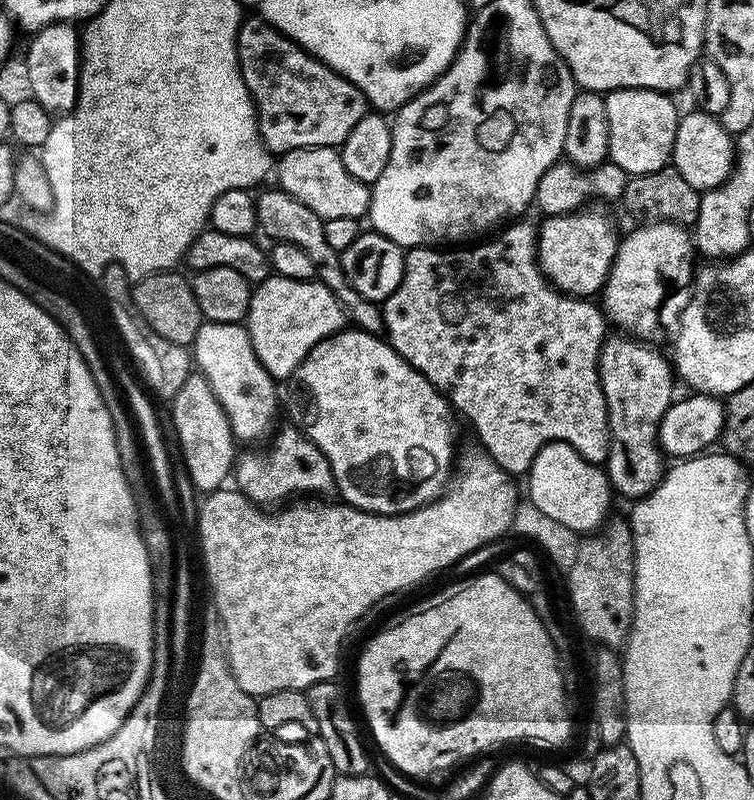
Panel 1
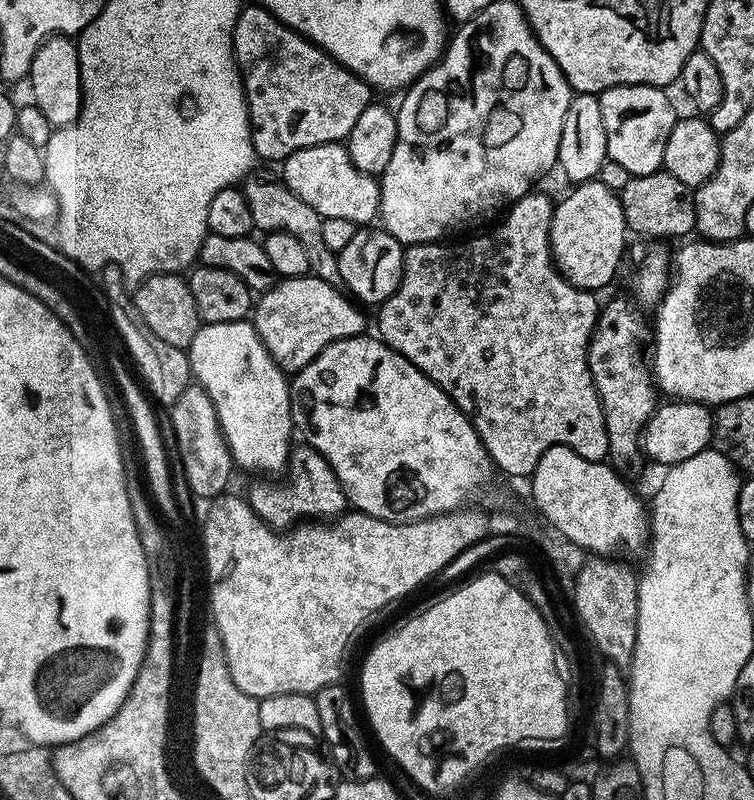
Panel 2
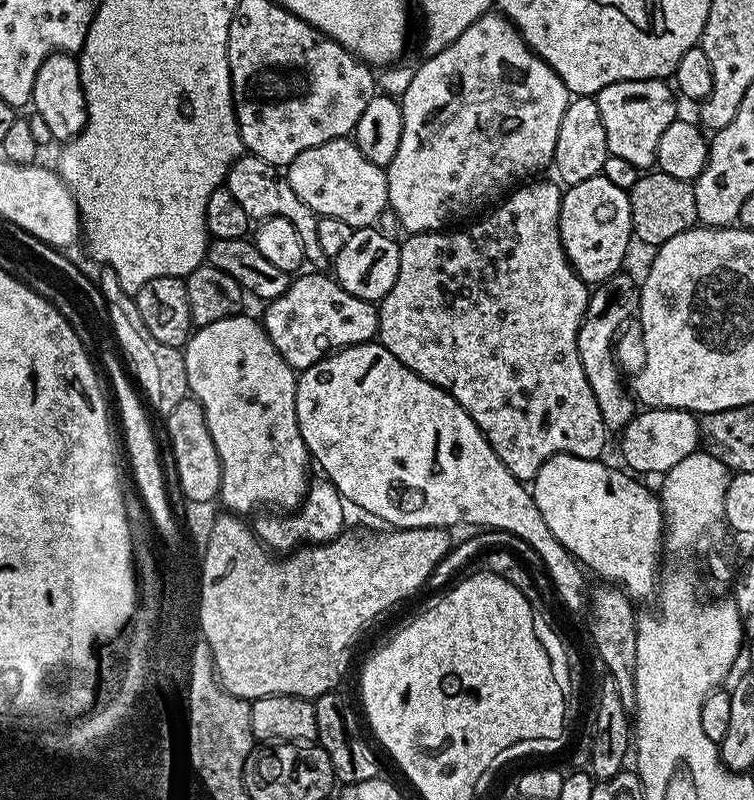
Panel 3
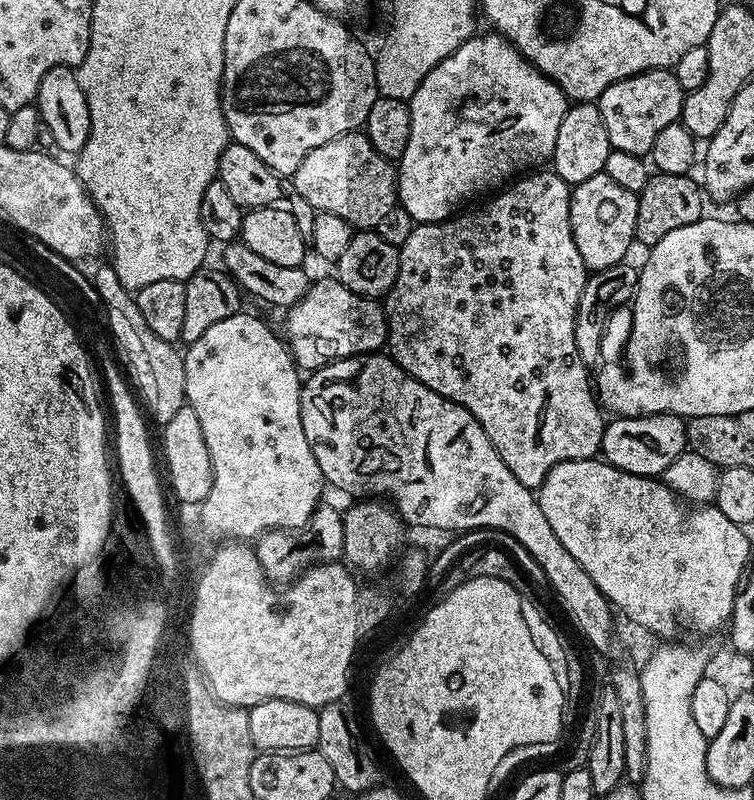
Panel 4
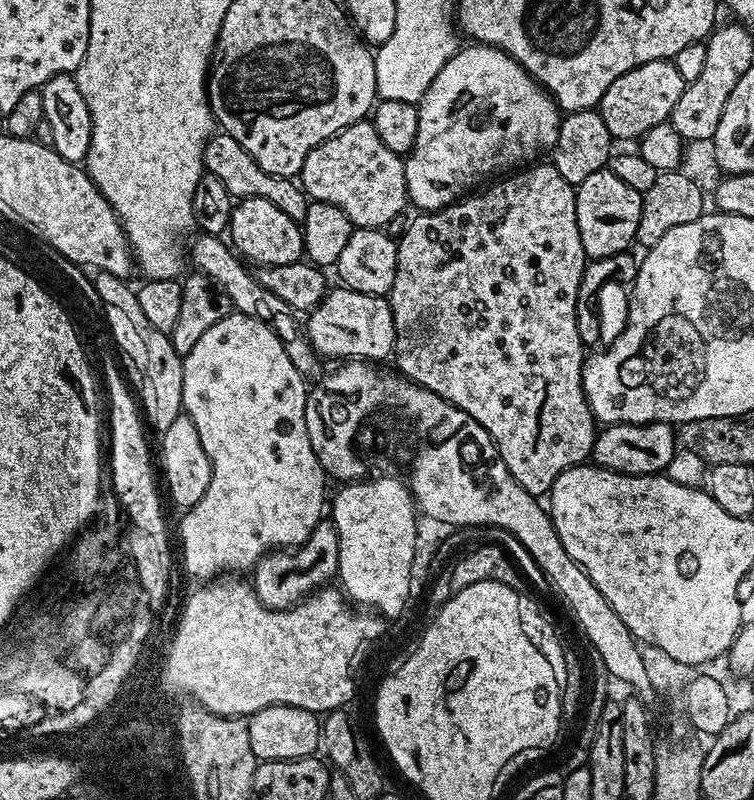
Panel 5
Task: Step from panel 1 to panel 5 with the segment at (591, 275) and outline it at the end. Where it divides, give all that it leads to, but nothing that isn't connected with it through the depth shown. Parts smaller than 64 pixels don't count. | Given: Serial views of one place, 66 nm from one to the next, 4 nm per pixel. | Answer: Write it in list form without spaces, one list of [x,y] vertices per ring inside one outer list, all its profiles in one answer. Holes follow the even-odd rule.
[[[611,170],[590,174],[590,178],[575,185],[575,189],[578,238],[582,238],[585,257],[597,260],[629,251],[636,238],[638,218],[642,218],[643,195],[638,190],[630,190]]]

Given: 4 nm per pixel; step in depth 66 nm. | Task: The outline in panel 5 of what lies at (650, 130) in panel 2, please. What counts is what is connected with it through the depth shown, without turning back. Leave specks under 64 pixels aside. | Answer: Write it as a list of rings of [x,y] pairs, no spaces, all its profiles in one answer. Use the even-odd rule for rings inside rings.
[[[655,60],[646,62],[616,79],[606,94],[602,94],[598,111],[602,122],[606,122],[606,130],[610,130],[613,141],[639,141],[651,128],[665,123],[671,117],[678,98],[682,98],[684,89],[682,74],[678,74],[678,66],[672,60]]]

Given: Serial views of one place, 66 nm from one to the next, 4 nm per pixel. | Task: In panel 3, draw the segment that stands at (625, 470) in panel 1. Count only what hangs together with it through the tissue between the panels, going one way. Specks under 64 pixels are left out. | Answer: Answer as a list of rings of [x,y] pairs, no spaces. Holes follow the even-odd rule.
[[[621,270],[591,289],[586,314],[578,330],[578,358],[582,362],[582,370],[586,370],[586,382],[590,382],[590,390],[594,390],[598,410],[602,410],[604,424],[612,434],[624,429],[634,415],[634,396],[626,380],[620,377],[620,364],[612,349],[616,344],[616,331],[640,311],[640,284],[626,273]]]

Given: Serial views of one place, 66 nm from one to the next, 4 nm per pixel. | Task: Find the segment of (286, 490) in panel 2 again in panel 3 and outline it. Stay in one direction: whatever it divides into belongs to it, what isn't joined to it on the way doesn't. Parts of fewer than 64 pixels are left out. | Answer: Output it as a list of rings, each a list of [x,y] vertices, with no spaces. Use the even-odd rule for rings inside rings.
[[[326,478],[313,479],[299,509],[291,514],[260,514],[250,527],[261,544],[272,554],[291,554],[309,544],[329,544],[345,531],[344,508],[346,501]]]

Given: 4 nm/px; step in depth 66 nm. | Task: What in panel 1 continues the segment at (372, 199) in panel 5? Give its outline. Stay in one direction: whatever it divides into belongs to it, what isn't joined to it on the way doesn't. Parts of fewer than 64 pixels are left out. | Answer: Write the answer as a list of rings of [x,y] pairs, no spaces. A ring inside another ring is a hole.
[[[299,148],[283,153],[275,161],[274,180],[283,192],[298,198],[298,202],[302,202],[302,206],[310,206],[310,210],[314,210],[314,214],[321,216],[324,221],[330,218],[360,220],[367,217],[370,198],[372,197],[369,185],[358,182],[358,178],[354,178],[350,174],[350,170],[346,170],[346,166],[342,166],[342,158],[336,148]]]

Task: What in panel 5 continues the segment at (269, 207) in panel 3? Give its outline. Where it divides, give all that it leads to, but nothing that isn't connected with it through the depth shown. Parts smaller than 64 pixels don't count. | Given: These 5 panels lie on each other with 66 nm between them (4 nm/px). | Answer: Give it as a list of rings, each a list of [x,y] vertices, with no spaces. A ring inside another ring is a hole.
[[[220,130],[213,135],[208,149],[204,151],[204,166],[207,175],[219,178],[222,186],[226,186],[226,190],[237,201],[251,196],[266,198],[270,202],[274,202],[274,206],[278,206],[278,210],[290,214],[292,220],[303,222],[306,218],[306,210],[310,201],[304,195],[304,189],[300,187],[299,183],[287,176],[275,176],[262,170],[262,166],[258,166],[258,162],[254,162],[254,158],[250,158],[250,154],[246,154],[246,150],[242,150],[242,146],[238,146],[238,142],[234,142],[234,138],[230,138],[230,134]]]

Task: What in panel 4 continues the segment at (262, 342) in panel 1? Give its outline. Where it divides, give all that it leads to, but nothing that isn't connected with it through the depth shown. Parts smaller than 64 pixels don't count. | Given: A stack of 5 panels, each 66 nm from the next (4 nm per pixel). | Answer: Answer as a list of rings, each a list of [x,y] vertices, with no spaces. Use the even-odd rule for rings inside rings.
[[[338,278],[313,279],[308,285],[306,294],[295,306],[287,309],[285,316],[288,316],[284,320],[285,333],[283,332],[286,337],[286,347],[301,369],[315,370],[347,356],[360,356],[364,352],[379,352],[388,343],[388,317],[381,301],[371,296],[358,295]]]

